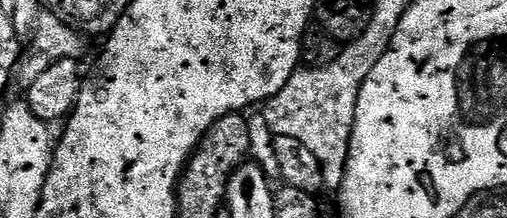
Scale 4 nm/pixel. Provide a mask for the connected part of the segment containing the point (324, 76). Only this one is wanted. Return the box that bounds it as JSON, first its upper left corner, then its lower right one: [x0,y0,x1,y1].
[262,23,392,191]

